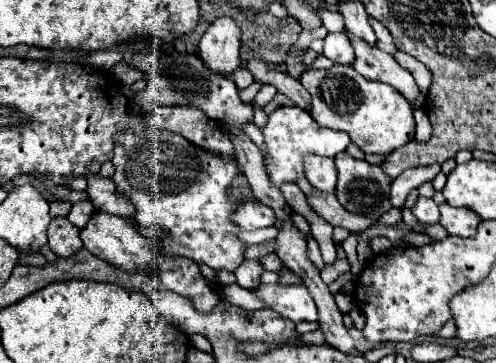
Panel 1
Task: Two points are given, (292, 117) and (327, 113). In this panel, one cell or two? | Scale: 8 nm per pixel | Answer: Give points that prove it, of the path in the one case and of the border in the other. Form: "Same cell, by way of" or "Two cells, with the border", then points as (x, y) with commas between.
Two cells, with the border (310, 112), (311, 117), (319, 125), (334, 130), (344, 131), (351, 138), (351, 142)

